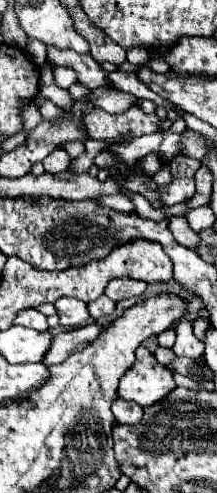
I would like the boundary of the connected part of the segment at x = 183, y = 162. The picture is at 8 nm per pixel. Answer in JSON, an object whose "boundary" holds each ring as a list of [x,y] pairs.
{"boundary":[[[178,154],[172,162],[170,162],[170,170],[172,170],[172,176],[178,178],[178,176],[190,176],[194,178],[196,170],[200,168],[200,162],[194,160],[194,158],[188,158],[188,156],[182,156]]]}

